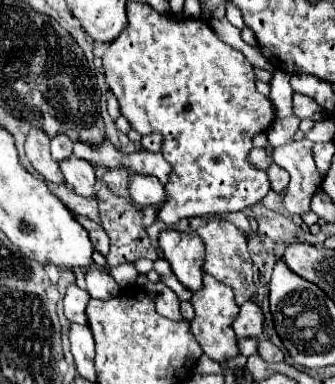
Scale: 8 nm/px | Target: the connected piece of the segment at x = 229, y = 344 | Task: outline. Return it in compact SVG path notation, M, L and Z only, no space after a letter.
M204 273L204 289L200 293L192 295L192 305L194 305L194 319L190 321L190 331L194 335L194 339L198 341L198 345L202 347L204 355L208 355L214 361L224 363L228 357L238 355L236 349L236 335L232 331L232 317L236 315L236 301L234 301L234 293L228 285L224 285L222 281L216 281L216 277L212 277L210 273Z

